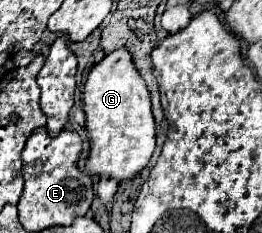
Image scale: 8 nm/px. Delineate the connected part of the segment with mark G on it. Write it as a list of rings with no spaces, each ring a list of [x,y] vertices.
[[[115,50],[91,68],[83,88],[83,110],[87,118],[85,128],[91,138],[85,172],[95,176],[105,174],[117,182],[139,174],[155,148],[155,120],[147,86],[135,70],[129,50]]]

